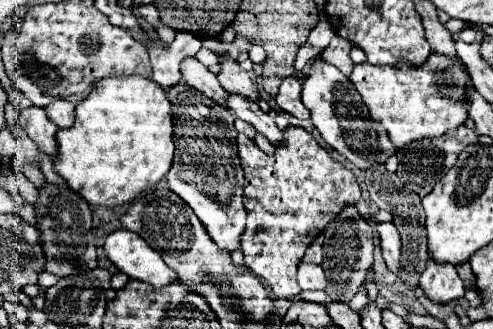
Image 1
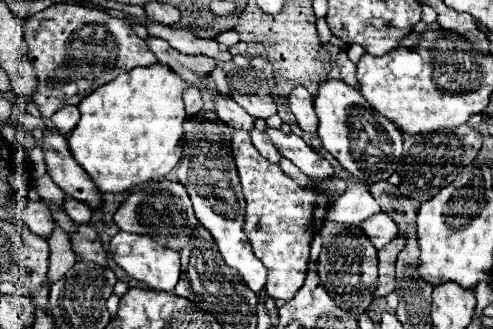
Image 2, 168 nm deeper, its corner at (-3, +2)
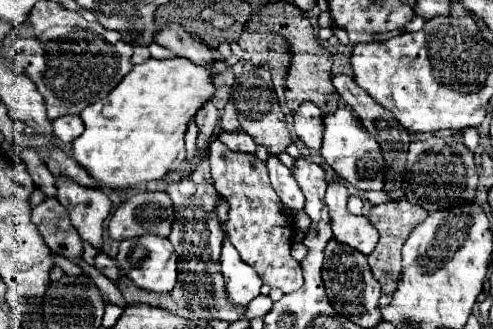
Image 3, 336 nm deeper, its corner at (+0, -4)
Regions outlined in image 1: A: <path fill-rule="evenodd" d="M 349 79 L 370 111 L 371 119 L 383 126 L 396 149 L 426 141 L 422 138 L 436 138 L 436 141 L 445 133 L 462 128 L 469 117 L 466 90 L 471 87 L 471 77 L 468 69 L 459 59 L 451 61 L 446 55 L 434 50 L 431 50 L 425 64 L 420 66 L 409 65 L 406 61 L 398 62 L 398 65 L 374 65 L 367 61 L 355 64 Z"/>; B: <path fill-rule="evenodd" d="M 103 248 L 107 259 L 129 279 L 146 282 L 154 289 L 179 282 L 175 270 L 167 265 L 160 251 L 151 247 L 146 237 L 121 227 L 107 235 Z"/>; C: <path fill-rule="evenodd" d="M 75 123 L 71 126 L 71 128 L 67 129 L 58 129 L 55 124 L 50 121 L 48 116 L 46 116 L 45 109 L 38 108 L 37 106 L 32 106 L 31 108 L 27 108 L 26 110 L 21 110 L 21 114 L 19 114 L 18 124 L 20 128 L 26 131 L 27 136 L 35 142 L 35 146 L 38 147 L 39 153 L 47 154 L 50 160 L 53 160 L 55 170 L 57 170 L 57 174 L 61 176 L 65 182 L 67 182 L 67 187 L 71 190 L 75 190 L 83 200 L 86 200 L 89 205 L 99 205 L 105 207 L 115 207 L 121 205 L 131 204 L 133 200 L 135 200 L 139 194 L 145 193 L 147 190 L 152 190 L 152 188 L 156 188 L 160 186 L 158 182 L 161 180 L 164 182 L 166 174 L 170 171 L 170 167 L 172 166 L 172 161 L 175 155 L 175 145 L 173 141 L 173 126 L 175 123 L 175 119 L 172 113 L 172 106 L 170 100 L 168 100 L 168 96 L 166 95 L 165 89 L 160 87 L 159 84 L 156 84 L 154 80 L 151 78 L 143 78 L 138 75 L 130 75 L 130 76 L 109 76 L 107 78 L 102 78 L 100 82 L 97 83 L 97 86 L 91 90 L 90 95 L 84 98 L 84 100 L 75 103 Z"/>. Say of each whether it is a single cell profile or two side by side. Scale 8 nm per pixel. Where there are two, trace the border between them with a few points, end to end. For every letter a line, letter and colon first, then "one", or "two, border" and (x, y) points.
A: one
B: one
C: two, border (59, 129), (54, 134), (57, 154), (53, 161)

